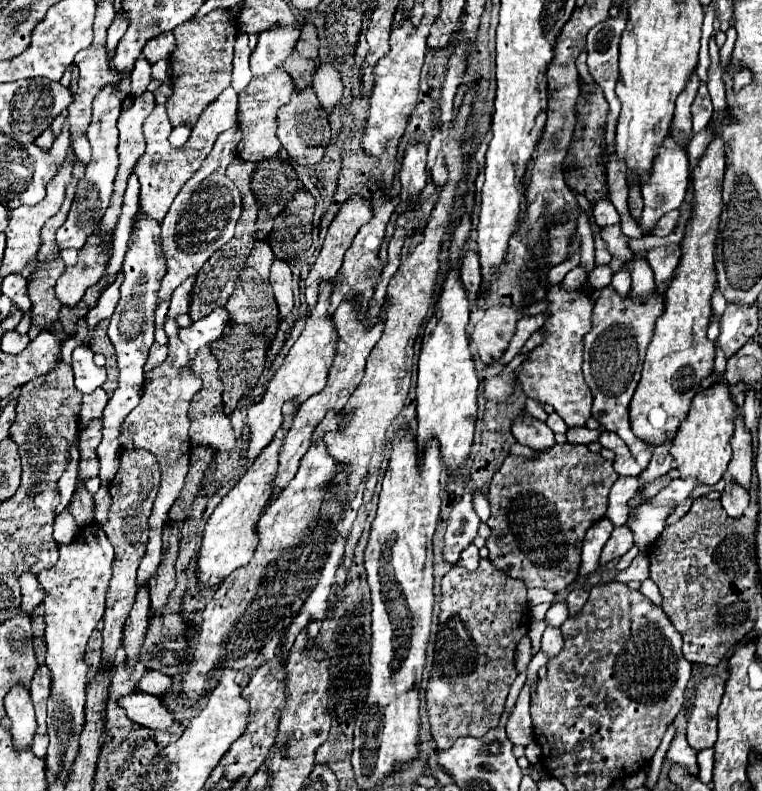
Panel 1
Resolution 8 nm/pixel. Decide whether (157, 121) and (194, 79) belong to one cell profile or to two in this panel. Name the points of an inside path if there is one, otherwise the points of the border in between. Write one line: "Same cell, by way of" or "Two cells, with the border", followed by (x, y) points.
Two cells, with the border (165, 105), (169, 119), (171, 120), (173, 127)

